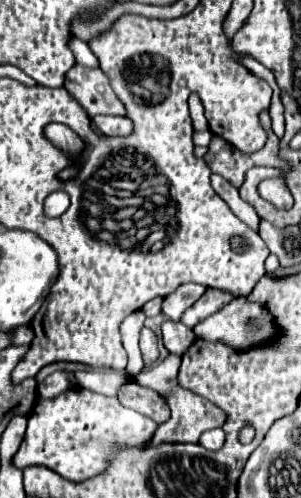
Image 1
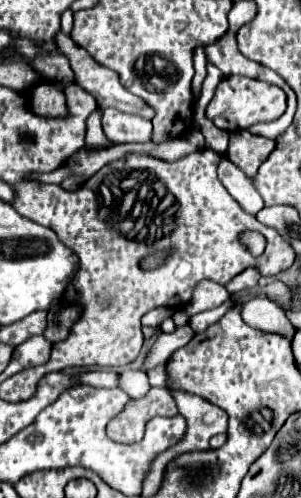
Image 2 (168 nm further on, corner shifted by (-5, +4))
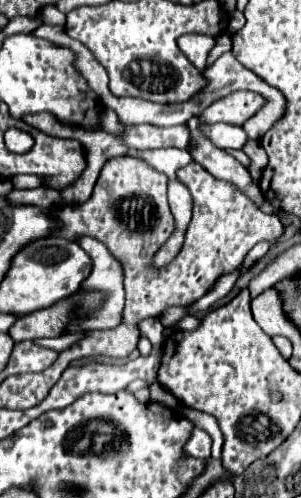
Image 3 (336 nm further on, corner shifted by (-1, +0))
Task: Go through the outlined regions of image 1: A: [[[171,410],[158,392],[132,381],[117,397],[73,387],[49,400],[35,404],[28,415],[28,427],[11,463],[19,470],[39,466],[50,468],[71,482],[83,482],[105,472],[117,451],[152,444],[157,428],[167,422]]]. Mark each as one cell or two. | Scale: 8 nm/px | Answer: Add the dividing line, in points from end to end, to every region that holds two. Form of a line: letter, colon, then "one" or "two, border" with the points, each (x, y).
A: two, border (117, 397), (126, 407), (151, 417), (159, 424)

